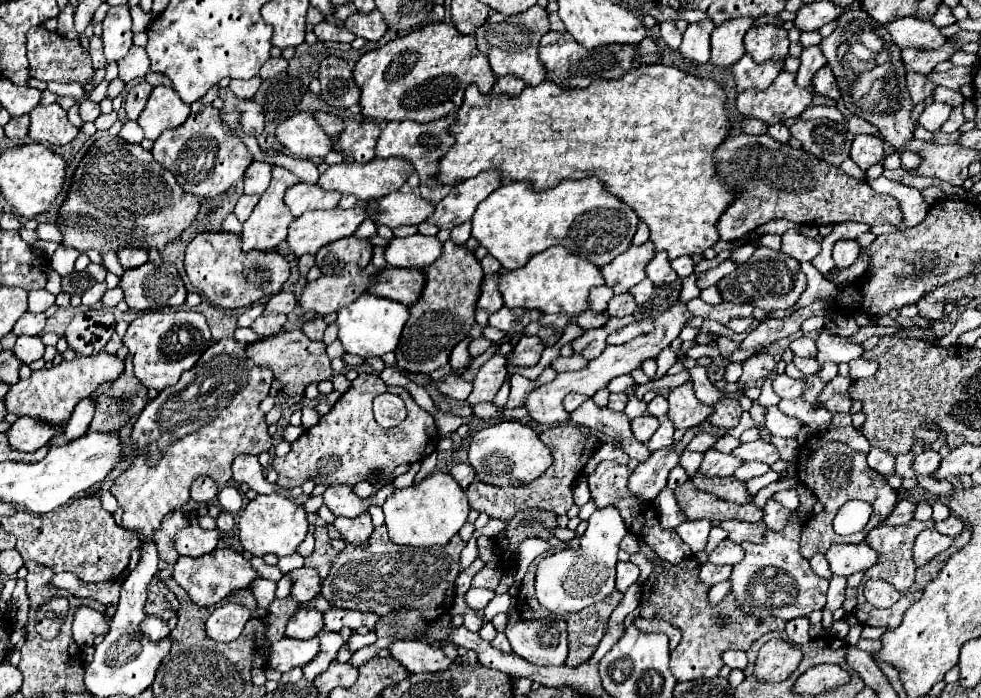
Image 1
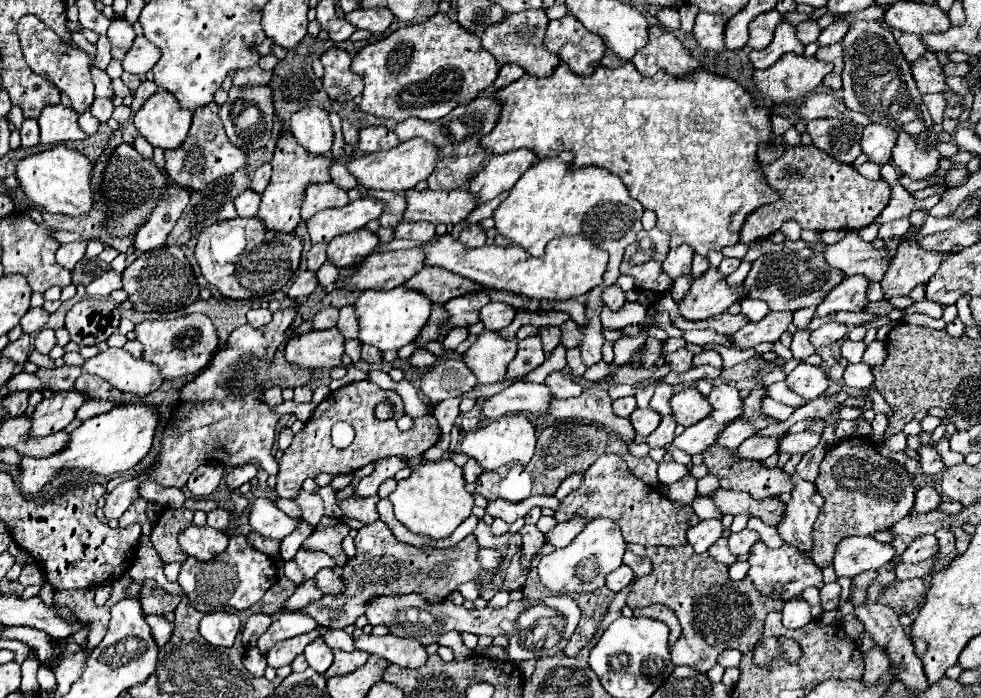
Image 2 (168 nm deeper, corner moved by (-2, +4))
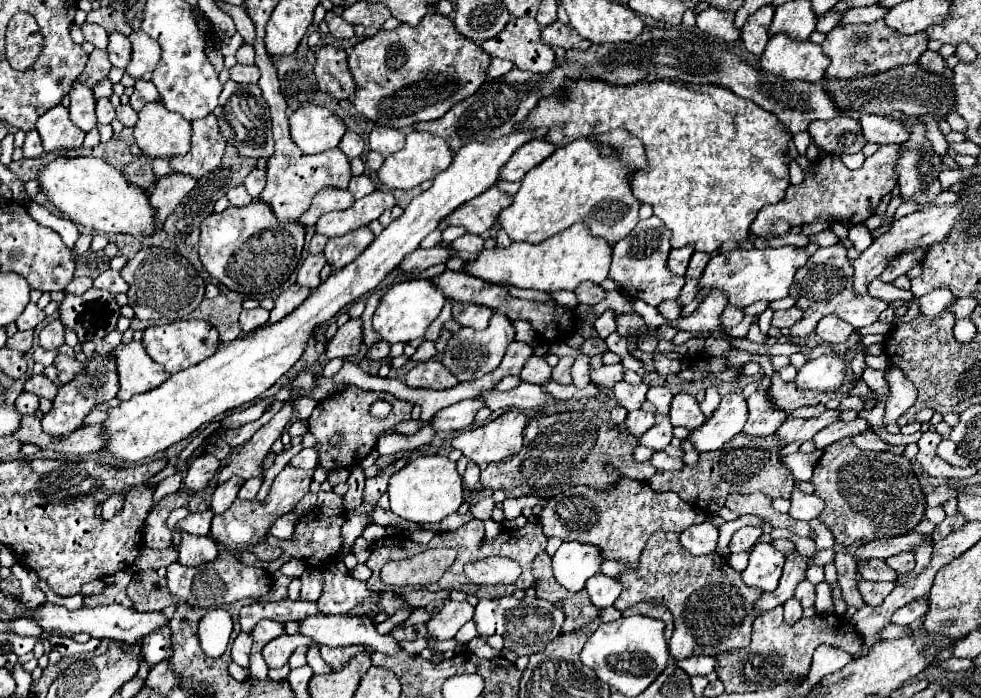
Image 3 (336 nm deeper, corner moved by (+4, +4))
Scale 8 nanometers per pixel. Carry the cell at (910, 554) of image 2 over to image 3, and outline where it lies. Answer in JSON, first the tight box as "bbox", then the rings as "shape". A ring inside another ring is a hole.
{"bbox":[886,550,914,572],"shape":[[[908,550],[908,552],[900,552],[900,554],[896,554],[896,556],[892,556],[890,560],[886,560],[886,564],[892,568],[892,570],[896,570],[896,572],[908,572],[908,570],[912,570],[914,568],[914,552],[912,550]]]}

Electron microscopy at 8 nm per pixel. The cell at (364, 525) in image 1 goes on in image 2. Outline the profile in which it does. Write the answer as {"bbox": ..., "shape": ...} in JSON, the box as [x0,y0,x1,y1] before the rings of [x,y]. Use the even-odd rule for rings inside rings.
{"bbox":[338,494,378,524],"shape":[[[372,494],[372,496],[348,496],[344,498],[338,506],[342,510],[344,516],[348,518],[356,518],[356,520],[362,520],[364,524],[372,524],[378,520],[378,510],[376,510],[376,504],[378,504],[378,494]]]}

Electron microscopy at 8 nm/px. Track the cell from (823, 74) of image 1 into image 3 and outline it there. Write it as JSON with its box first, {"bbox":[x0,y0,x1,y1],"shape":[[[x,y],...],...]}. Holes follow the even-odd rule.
{"bbox":[822,20,928,80],"shape":[[[878,20],[862,28],[836,26],[826,34],[826,40],[822,42],[824,54],[832,60],[832,64],[826,68],[826,78],[848,80],[858,72],[882,72],[882,70],[890,70],[906,64],[916,64],[918,58],[926,52],[926,42],[928,42],[926,32],[906,36],[906,34],[900,34],[898,30],[888,28],[884,20]],[[854,36],[862,36],[866,40],[866,46],[856,46]]]}

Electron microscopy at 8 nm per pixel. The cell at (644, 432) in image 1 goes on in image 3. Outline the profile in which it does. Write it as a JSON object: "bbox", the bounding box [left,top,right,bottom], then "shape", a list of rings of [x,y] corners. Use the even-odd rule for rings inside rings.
{"bbox":[624,410,656,436],"shape":[[[632,410],[632,412],[628,412],[624,424],[632,436],[642,436],[642,432],[646,432],[654,422],[656,422],[656,416],[652,412]]]}

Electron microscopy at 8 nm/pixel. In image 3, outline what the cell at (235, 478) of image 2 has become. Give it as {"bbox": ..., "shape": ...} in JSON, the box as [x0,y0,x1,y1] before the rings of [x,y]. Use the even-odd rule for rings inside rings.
{"bbox":[212,476,244,514],"shape":[[[232,476],[224,484],[218,484],[214,490],[214,496],[212,496],[212,512],[222,514],[224,510],[228,510],[230,504],[236,500],[236,494],[242,484],[244,484],[244,480],[240,476]]]}

